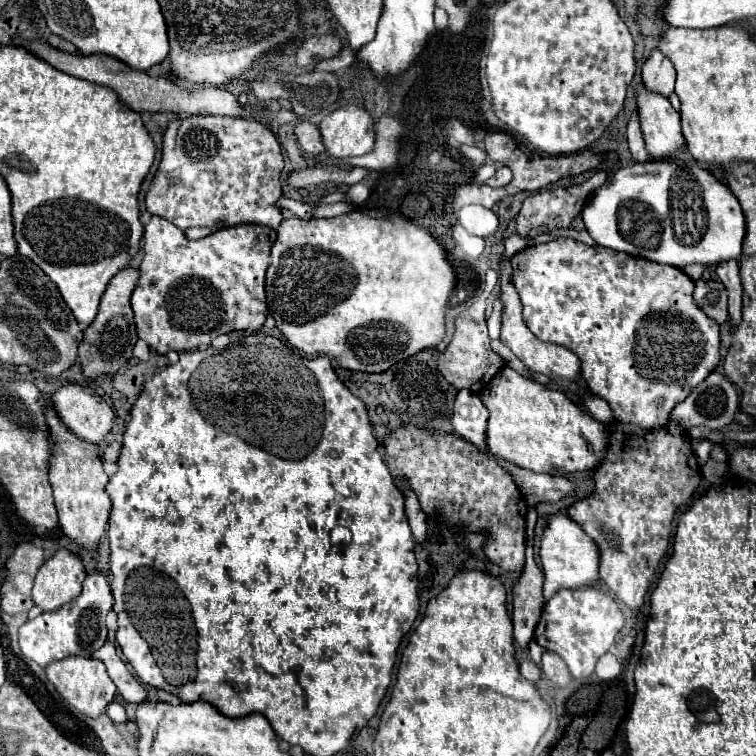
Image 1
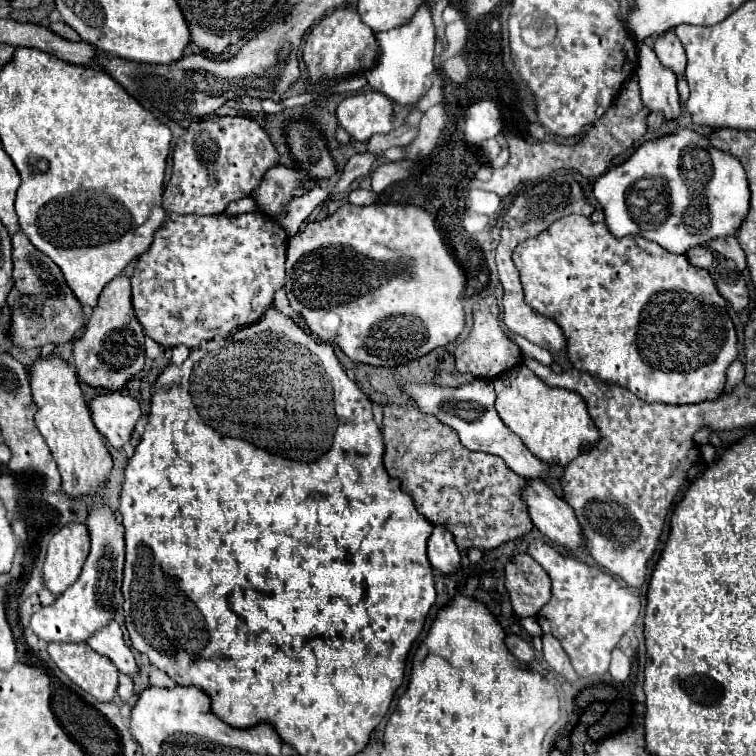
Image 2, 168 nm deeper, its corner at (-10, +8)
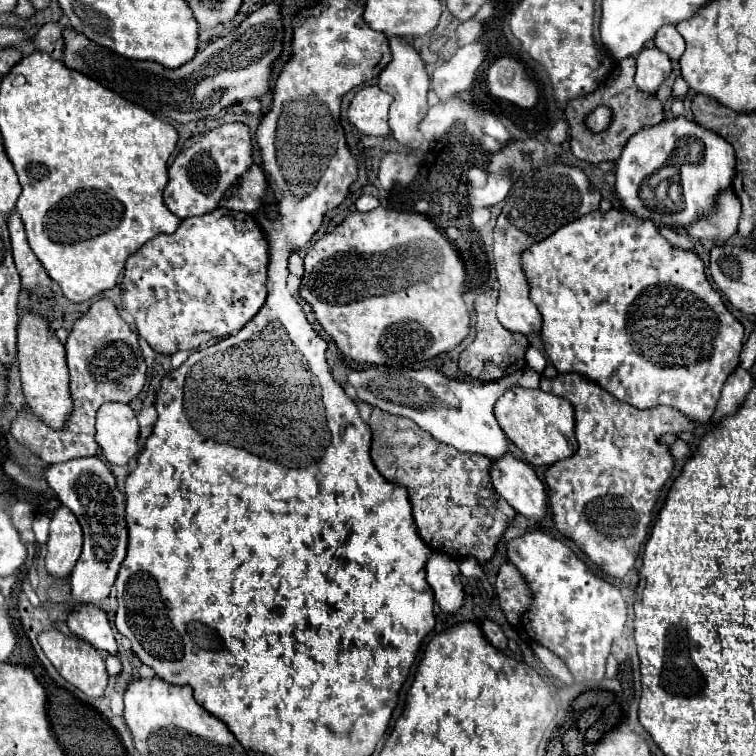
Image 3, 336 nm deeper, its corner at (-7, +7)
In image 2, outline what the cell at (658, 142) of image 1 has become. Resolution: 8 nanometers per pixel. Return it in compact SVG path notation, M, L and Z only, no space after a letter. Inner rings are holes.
M638 44L638 68L642 102L650 112L660 112L666 122L676 122L682 114L680 96L676 90L676 76L666 70L656 58L654 50L646 44Z

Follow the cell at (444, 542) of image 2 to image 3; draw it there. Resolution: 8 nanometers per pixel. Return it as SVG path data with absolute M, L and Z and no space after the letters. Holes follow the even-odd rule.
M433 553L427 563L427 583L431 585L439 607L453 615L463 605L463 585L459 579L459 565L443 553Z

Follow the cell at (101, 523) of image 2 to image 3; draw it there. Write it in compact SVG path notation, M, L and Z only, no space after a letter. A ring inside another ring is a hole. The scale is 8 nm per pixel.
M83 457L49 465L45 469L45 477L53 495L75 513L85 535L83 553L71 571L73 603L99 605L111 593L119 565L125 559L127 549L125 497L117 489L115 477L101 457Z

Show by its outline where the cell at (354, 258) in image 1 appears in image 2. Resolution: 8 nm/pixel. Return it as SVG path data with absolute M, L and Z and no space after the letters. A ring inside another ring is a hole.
M344 204L332 216L328 216L320 222L318 220L308 222L304 230L290 236L288 248L286 248L286 284L284 284L284 288L288 294L290 306L304 318L310 332L314 336L318 336L322 342L334 342L354 362L364 362L364 364L372 364L372 366L406 364L410 360L416 360L416 358L428 354L430 350L434 350L438 346L446 346L448 342L456 340L464 328L464 310L462 310L462 302L460 302L464 282L466 282L466 278L464 278L462 270L458 268L458 264L448 254L448 248L446 248L440 232L436 230L434 218L426 210L412 206L412 204L370 204L370 206Z

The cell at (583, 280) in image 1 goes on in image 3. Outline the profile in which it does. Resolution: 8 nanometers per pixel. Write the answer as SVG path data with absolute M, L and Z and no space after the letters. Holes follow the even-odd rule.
M597 209L597 211L583 215L581 219L573 221L573 223L563 225L559 231L555 231L555 235L543 239L543 243L535 243L535 247L529 247L523 253L523 271L531 285L529 297L537 305L541 319L543 319L543 327L541 327L543 351L559 373L579 373L587 381L591 381L591 383L599 385L601 389L605 389L607 393L611 393L615 399L625 401L637 409L669 405L669 407L677 409L679 413L683 413L685 417L689 417L701 425L709 425L715 405L719 401L723 383L739 365L739 353L741 353L741 345L743 345L743 325L729 313L721 295L709 285L709 281L705 277L705 265L695 251L673 247L657 231L655 223L651 223L649 219L639 219L621 209L611 209L611 211Z

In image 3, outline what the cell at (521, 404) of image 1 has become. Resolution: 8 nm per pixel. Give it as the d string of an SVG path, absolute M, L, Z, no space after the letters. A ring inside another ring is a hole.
M513 387L495 403L495 417L503 433L523 451L525 459L533 467L547 467L555 461L571 457L577 451L573 407L563 397L545 393L541 389Z

